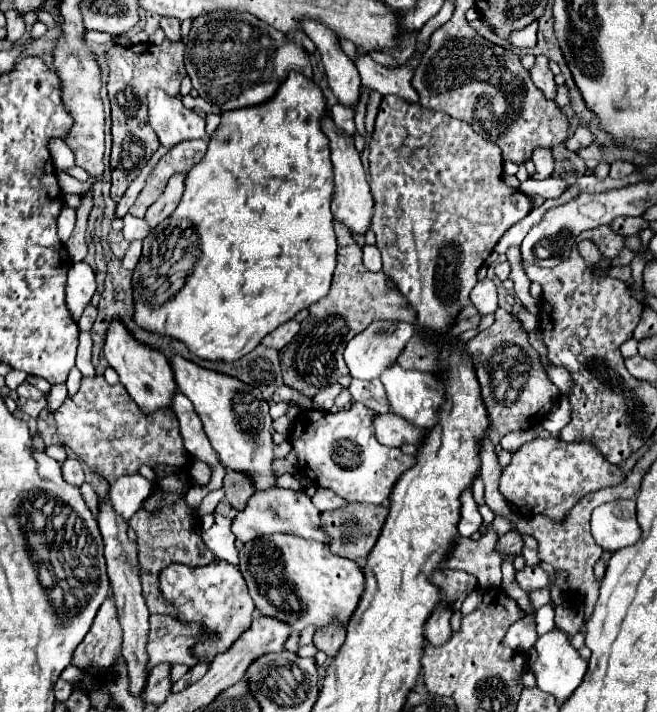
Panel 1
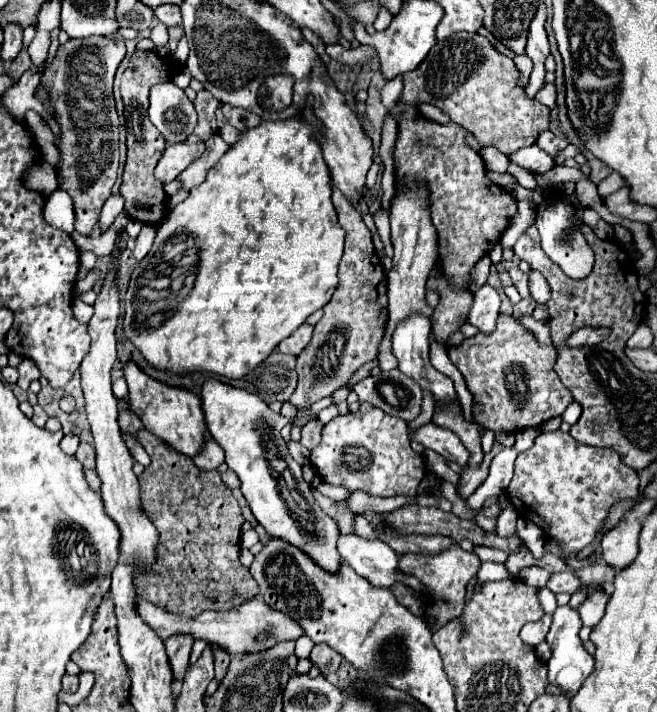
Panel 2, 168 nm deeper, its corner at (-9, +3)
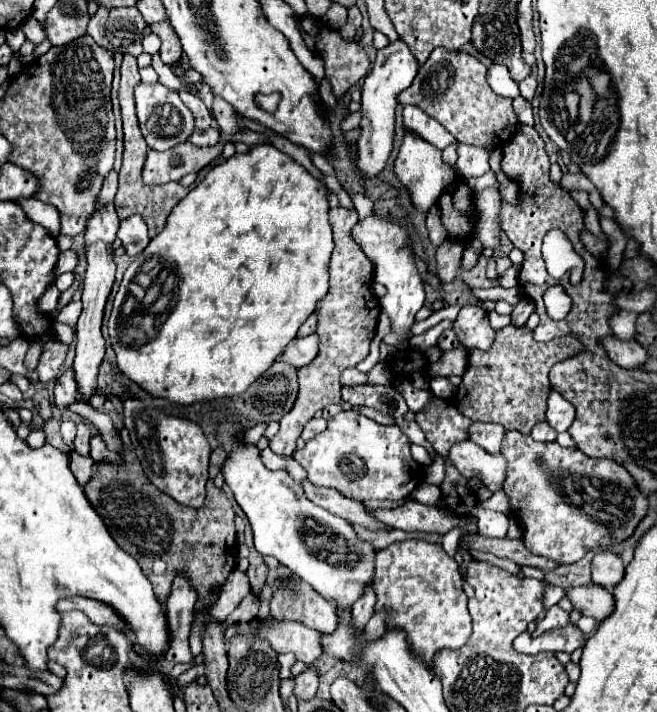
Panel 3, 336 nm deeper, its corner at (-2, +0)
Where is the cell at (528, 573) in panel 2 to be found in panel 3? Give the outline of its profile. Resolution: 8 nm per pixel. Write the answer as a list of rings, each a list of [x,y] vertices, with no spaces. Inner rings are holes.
[[[547,585],[544,595],[544,610],[537,617],[536,621],[539,623],[544,618],[547,609],[549,609],[551,605],[559,603],[559,601],[561,601],[565,595],[567,595],[567,591],[565,591],[565,589],[561,589],[561,587],[553,587],[553,585]]]

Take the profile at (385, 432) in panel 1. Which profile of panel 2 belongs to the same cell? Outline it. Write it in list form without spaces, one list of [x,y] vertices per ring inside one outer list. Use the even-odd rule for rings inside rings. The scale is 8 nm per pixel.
[[[428,422],[420,428],[410,430],[410,440],[420,442],[424,448],[436,450],[446,460],[452,460],[452,462],[460,464],[462,468],[466,468],[466,464],[468,464],[468,450],[458,440],[458,436],[454,436],[454,432],[450,432],[448,428],[442,428],[434,422]]]

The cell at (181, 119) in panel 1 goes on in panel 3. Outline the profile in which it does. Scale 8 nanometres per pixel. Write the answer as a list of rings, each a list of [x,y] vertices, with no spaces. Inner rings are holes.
[[[139,83],[135,87],[135,107],[137,107],[137,119],[141,133],[149,145],[149,149],[155,151],[167,151],[183,141],[189,139],[189,135],[195,131],[195,117],[191,109],[179,99],[177,91],[167,89],[161,83]]]

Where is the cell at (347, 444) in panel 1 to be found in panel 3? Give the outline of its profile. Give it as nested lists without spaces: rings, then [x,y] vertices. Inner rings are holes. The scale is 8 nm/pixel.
[[[351,409],[331,417],[323,433],[295,451],[295,459],[307,471],[307,479],[313,485],[333,487],[349,499],[403,499],[409,497],[425,477],[423,467],[411,457],[409,445],[409,437],[401,433],[397,425],[379,425],[357,409]]]

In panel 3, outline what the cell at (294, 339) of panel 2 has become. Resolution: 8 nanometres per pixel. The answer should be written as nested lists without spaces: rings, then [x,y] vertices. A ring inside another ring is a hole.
[[[313,333],[305,339],[299,337],[293,339],[283,351],[283,361],[287,361],[293,367],[305,367],[315,359],[317,353],[319,353],[319,337]]]

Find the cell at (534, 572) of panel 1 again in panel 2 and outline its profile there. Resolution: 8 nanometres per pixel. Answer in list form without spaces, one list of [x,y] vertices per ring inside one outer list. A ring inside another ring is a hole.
[[[556,572],[556,574],[550,576],[546,588],[552,590],[554,594],[558,594],[558,592],[572,594],[572,592],[576,592],[580,588],[580,580],[572,572]]]

